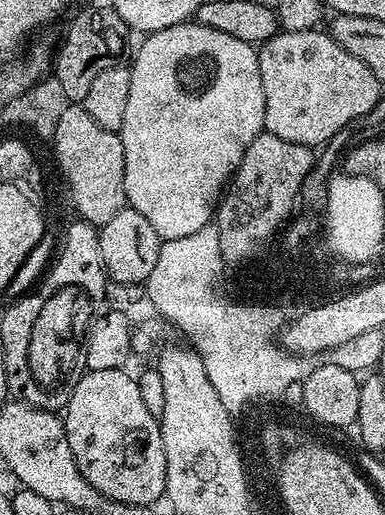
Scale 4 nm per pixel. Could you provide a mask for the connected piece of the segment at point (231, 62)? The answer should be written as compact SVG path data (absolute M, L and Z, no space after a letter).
M196 20L175 24L161 31L150 33L145 43L137 50L137 55L131 61L131 93L127 96L127 113L123 115L123 124L119 131L123 144L123 188L125 201L135 212L143 212L151 223L151 228L162 240L191 236L191 232L199 232L199 228L210 225L215 211L223 197L227 183L232 179L237 166L243 160L243 152L251 148L251 140L255 140L265 129L265 93L263 80L259 72L257 50L250 43L235 40L235 36L227 36L227 32L218 32L215 28L207 28Z

